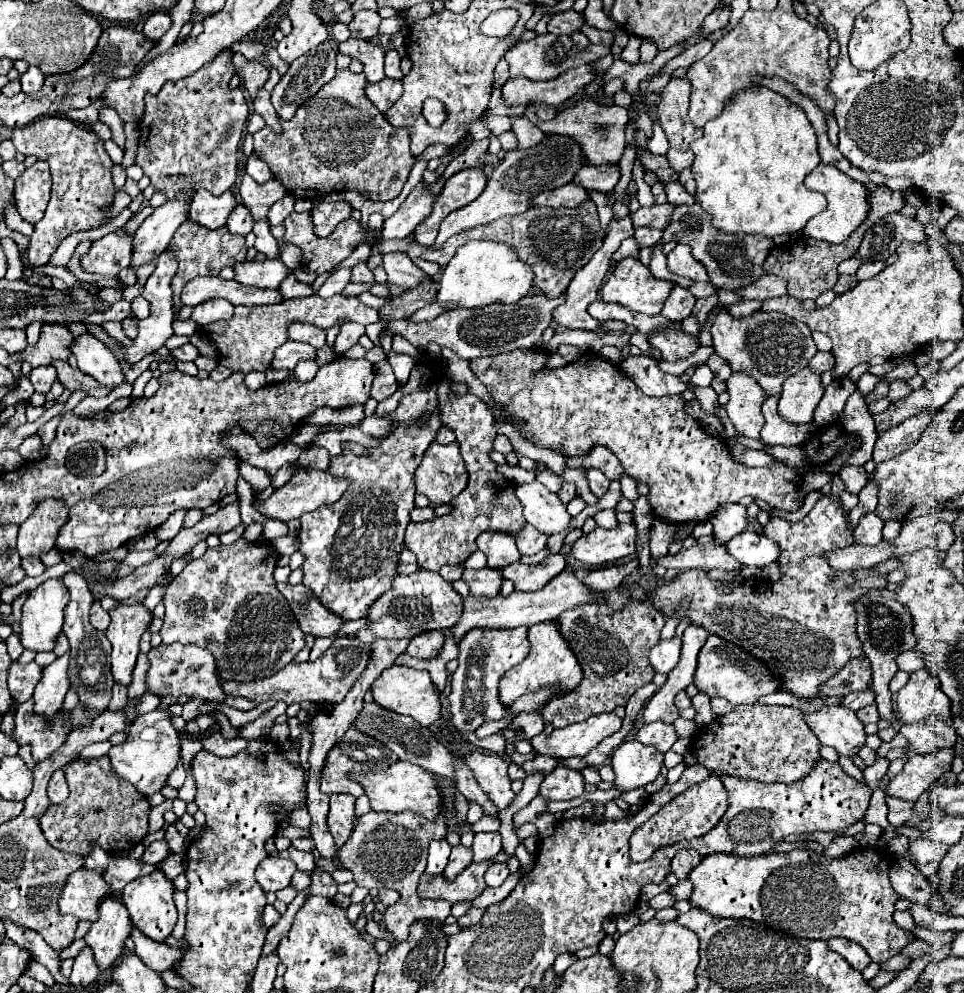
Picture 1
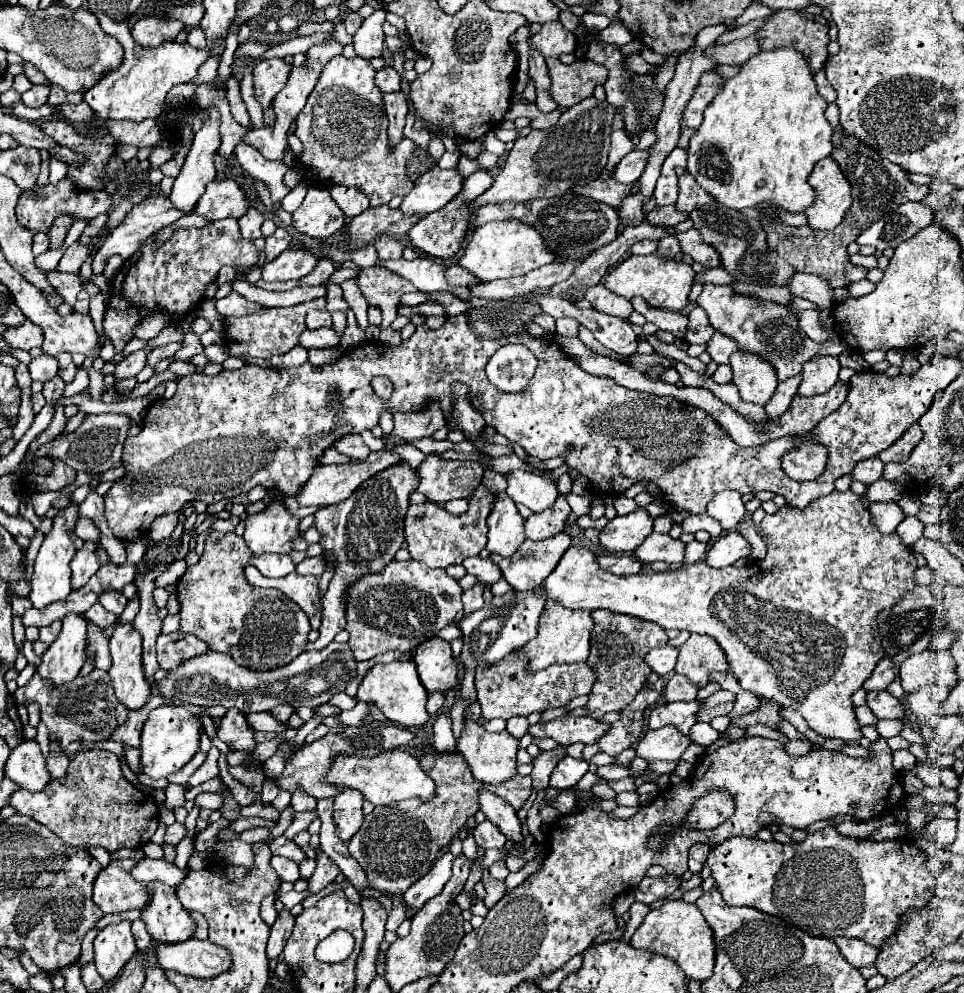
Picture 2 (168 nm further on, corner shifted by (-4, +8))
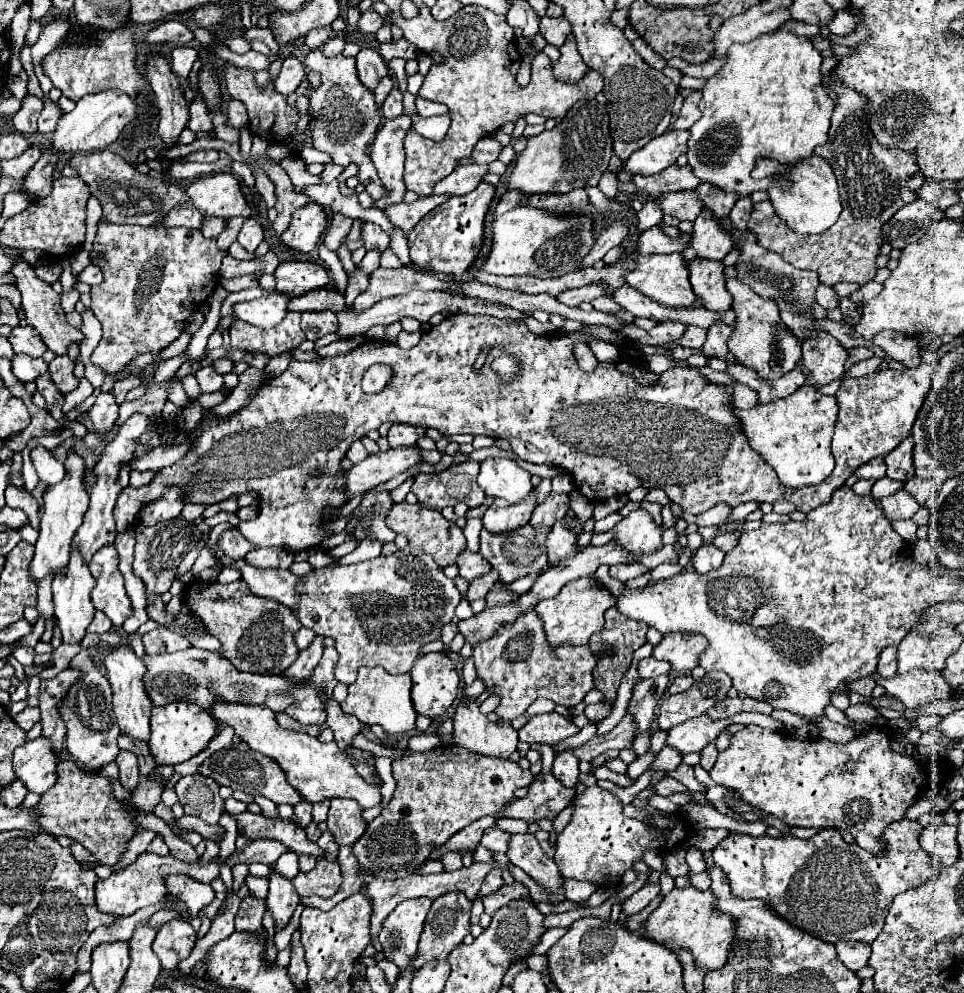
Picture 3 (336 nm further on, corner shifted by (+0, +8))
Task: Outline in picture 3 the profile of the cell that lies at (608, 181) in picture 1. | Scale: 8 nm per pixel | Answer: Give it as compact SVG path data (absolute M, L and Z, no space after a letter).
M670 131L648 141L648 145L638 149L636 153L632 153L632 157L628 157L628 161L624 161L622 169L632 175L654 175L664 171L666 167L676 163L680 155L686 153L688 135L688 131Z

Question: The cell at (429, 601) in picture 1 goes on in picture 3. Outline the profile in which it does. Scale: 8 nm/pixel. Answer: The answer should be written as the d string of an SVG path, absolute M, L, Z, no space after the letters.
M408 545L390 557L380 555L376 559L362 561L356 565L334 565L314 569L302 577L302 583L298 585L302 601L298 609L294 609L294 613L300 623L312 629L316 635L336 639L336 649L340 653L340 661L336 665L336 679L340 683L354 683L360 667L380 665L392 675L410 671L412 663L418 657L418 645L438 639L442 625L452 621L454 609L460 603L460 591L456 589L454 581L442 573L442 569L434 563L430 555L414 549L416 547Z

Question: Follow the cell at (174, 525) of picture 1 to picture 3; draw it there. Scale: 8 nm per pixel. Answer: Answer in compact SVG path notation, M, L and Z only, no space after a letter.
M220 512L210 518L204 518L204 523L211 528L223 522L228 522L233 527L237 527L240 520L235 513L228 512Z

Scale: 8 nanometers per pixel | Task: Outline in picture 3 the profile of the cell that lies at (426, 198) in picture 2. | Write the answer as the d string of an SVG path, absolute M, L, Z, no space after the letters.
M462 165L456 167L444 181L436 183L436 189L432 195L466 195L476 189L476 185L482 181L482 175L488 173L486 165Z

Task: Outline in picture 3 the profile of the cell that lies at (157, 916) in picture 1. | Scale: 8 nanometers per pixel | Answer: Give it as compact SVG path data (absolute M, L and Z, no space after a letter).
M176 917L174 929L170 929L168 925L160 927L154 941L154 953L158 955L162 969L170 971L176 969L178 963L190 955L194 943L196 943L196 931L192 929L192 925L182 917Z

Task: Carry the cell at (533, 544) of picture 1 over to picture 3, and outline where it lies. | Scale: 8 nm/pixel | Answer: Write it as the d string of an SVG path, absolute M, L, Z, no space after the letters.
M550 493L544 503L540 503L530 519L530 525L552 527L556 521L562 521L568 511L568 493Z

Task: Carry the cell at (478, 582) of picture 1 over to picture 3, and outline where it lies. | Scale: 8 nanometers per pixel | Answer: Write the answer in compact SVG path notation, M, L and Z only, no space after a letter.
M468 549L458 557L456 565L460 567L460 575L468 581L476 579L476 577L482 577L486 575L492 567L488 565L488 561L480 555L480 553L470 553Z

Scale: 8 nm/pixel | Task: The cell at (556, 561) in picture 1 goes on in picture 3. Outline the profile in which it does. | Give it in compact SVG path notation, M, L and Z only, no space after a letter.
M524 525L510 533L500 533L500 535L492 535L486 529L482 529L480 553L500 573L500 581L512 583L526 575L538 575L542 569L548 567L548 555L546 555L548 533L550 533L548 527L530 527L530 525Z

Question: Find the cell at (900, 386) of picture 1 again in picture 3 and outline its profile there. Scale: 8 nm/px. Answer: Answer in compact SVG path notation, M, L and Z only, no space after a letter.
M882 331L874 337L874 345L908 369L920 365L920 343L914 337L906 337L896 331Z

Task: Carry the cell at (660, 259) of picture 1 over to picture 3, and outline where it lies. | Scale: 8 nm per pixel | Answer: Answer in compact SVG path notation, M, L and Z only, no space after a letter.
M726 279L726 289L734 297L732 309L736 311L736 327L728 341L730 353L738 359L740 365L756 371L762 381L772 383L792 371L800 361L800 345L796 337L790 333L776 331L776 323L780 323L780 309L774 301L762 299L756 295L748 285L740 283L738 279Z

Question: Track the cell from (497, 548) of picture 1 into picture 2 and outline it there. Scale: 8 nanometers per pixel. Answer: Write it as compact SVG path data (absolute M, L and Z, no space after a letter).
M498 493L494 499L492 513L488 517L488 545L490 553L510 557L524 541L524 517L518 513L516 503L506 495Z

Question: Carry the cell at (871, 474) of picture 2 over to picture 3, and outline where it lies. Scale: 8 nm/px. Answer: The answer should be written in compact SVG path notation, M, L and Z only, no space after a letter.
M876 457L868 463L864 463L862 467L856 469L854 473L858 479L870 479L870 481L878 481L886 475L886 465L884 465L884 457Z

